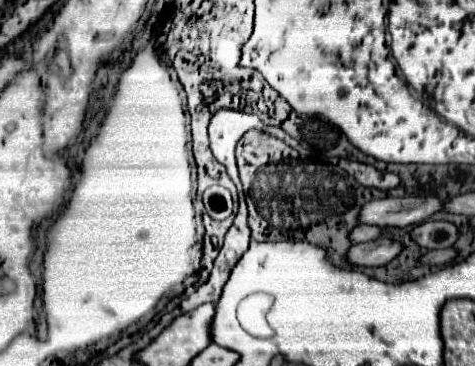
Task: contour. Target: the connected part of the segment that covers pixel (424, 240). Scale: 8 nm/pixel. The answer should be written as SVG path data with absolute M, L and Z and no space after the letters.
M423 222L423 224L417 224L413 230L411 230L411 238L421 246L421 248L427 248L427 250L433 250L433 248L451 248L457 240L457 228L455 224L451 222Z

